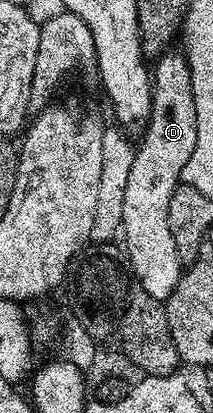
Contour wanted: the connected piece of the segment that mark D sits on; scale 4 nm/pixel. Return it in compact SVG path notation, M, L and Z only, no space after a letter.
M168 51L154 62L151 88L151 118L147 120L147 127L141 134L143 142L140 145L138 143L133 167L130 168L125 188L121 237L127 240L127 260L145 291L149 291L149 295L165 299L171 294L173 287L177 287L181 272L177 243L173 243L173 235L169 231L169 199L173 199L175 190L179 188L185 163L189 163L189 155L193 155L193 147L197 147L197 107L193 99L193 79L187 58L182 52Z

